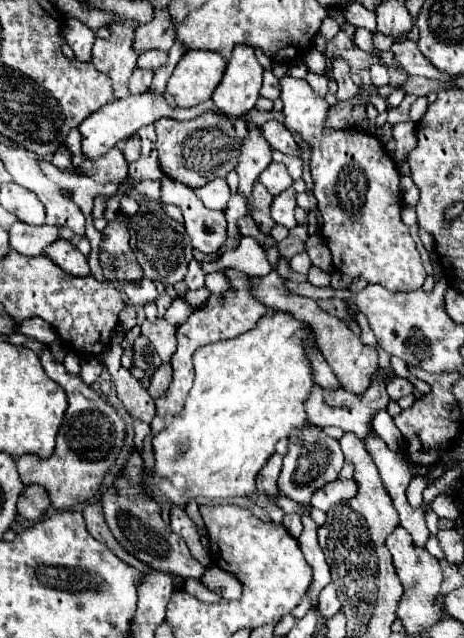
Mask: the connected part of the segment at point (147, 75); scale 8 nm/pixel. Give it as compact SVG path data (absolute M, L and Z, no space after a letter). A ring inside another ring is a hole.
M135 67L135 69L133 69L133 75L131 75L131 79L129 79L129 93L139 95L139 93L147 91L147 89L151 87L151 79L153 79L153 71Z

